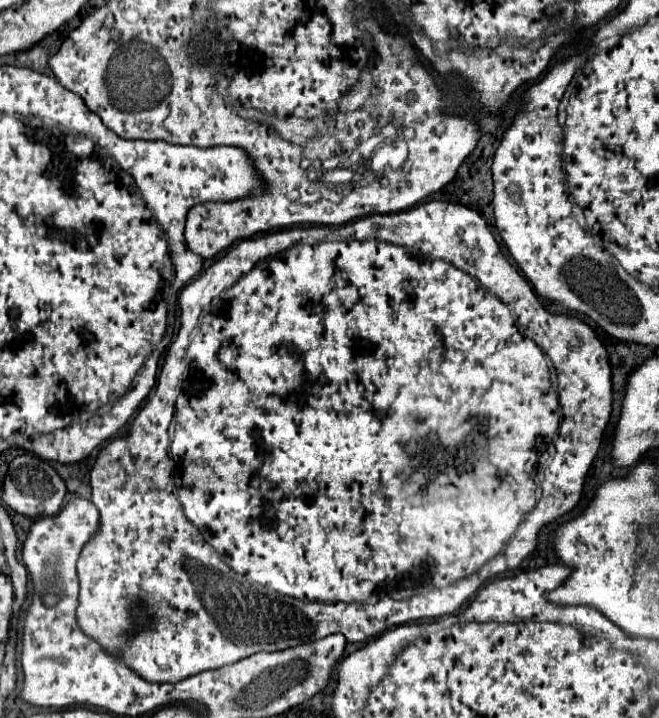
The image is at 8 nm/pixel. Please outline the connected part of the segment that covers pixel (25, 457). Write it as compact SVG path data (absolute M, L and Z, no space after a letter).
M30 453L18 455L8 469L8 475L4 479L4 493L2 493L2 503L8 505L10 509L18 511L20 515L38 519L38 517L52 517L60 511L64 497L66 497L66 483L62 477L54 471L54 467Z

